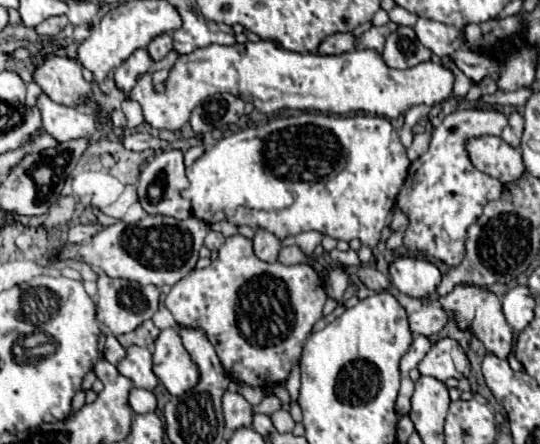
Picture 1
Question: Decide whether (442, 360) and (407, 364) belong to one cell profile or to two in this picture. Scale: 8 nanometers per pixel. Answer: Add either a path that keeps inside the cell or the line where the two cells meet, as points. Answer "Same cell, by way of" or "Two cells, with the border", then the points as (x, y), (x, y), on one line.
Two cells, with the border (418, 368), (419, 362), (423, 360), (423, 358), (427, 355), (427, 352), (429, 352), (429, 350), (431, 349), (433, 341)

